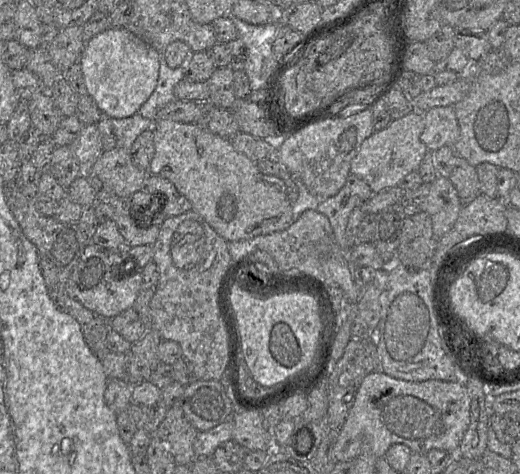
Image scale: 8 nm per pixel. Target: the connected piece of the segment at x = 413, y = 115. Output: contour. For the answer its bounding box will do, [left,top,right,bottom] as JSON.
[350,110,428,194]

